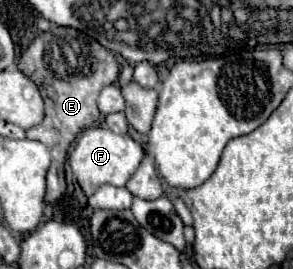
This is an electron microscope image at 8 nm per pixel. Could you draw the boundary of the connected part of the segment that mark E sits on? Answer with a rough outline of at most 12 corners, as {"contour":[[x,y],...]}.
{"contour":[[54,26],[18,68],[46,104],[32,136],[52,152],[46,202],[66,190],[66,152],[100,118],[116,56]]}

